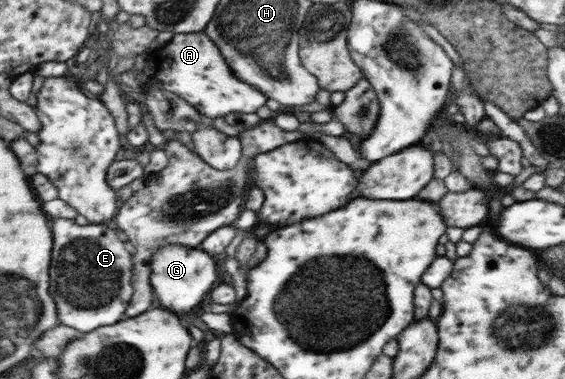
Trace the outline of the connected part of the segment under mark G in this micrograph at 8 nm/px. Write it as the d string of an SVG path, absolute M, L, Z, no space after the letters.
M165 245L157 248L151 257L153 267L153 293L157 293L157 301L163 309L173 313L189 313L197 303L201 303L217 279L213 259L205 251L197 248L183 247L183 245Z

